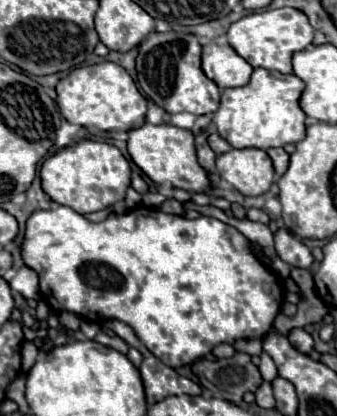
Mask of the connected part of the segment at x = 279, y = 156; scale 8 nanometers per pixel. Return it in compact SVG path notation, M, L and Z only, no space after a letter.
M268 148L266 154L272 158L276 174L282 176L282 174L286 172L286 168L288 168L288 158L290 158L290 156L286 154L286 150L284 150L284 148Z

